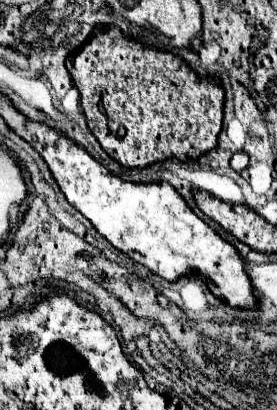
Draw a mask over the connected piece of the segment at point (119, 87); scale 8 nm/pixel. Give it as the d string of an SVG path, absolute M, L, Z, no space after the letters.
M96 26L94 32L90 34L90 38L84 42L84 46L70 54L68 56L68 72L72 74L72 80L74 80L74 86L80 90L80 102L82 102L82 110L84 110L84 116L88 120L88 128L92 130L92 134L96 136L96 140L102 144L102 148L114 158L118 160L122 166L128 166L128 168L144 168L144 166L150 166L158 160L166 160L166 158L178 158L178 160L188 160L196 154L206 154L210 152L212 148L216 148L218 144L218 134L222 130L222 116L224 116L224 88L220 84L220 80L216 76L212 78L200 78L188 64L184 58L172 54L172 52L162 52L162 50L156 50L152 46L146 46L134 38L128 38L122 34L122 30L118 26Z

